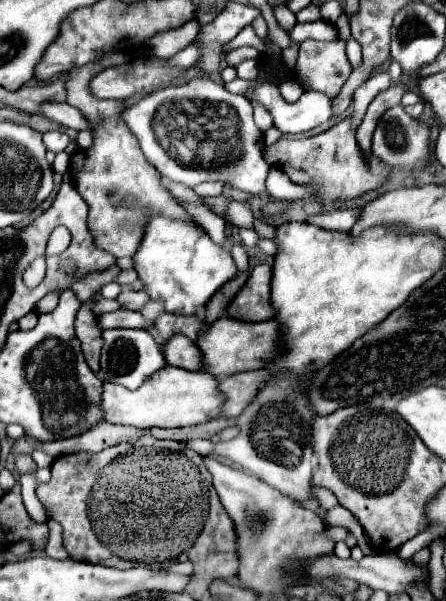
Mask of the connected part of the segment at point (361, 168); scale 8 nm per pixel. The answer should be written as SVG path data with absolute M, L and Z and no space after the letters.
M354 115L346 117L338 125L330 127L328 131L306 137L306 139L286 139L282 137L276 145L266 147L264 159L270 165L282 167L282 171L290 177L296 185L320 185L316 197L324 199L338 199L338 197L360 197L372 189L382 187L388 181L390 167L376 159L364 159L360 145L356 143L356 129L352 125Z

